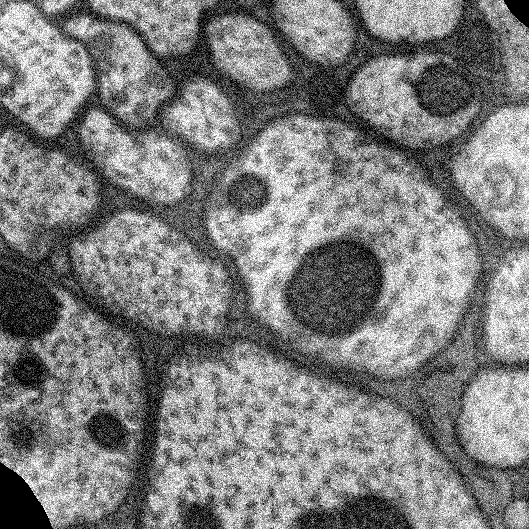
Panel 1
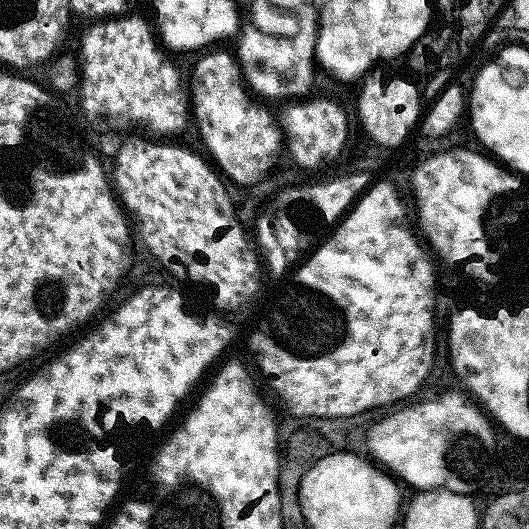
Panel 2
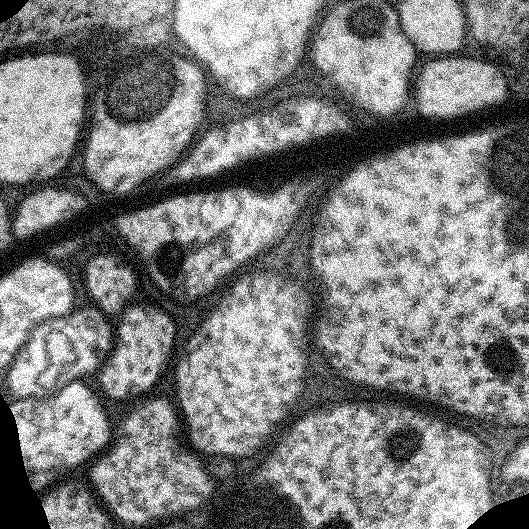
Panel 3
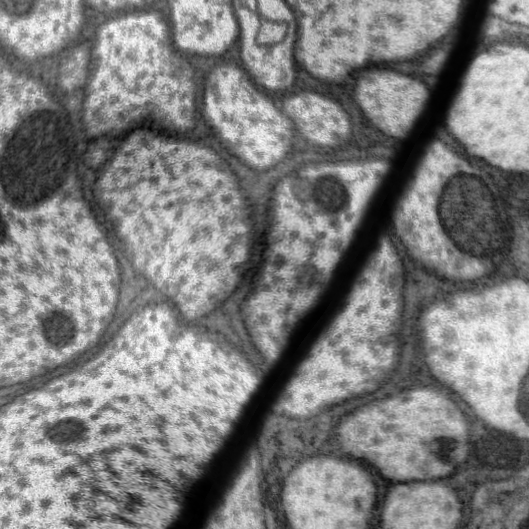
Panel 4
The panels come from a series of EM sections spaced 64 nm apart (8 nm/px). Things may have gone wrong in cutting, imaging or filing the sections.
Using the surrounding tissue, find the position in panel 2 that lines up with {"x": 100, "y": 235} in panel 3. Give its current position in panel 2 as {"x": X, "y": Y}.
{"x": 359, "y": 150}

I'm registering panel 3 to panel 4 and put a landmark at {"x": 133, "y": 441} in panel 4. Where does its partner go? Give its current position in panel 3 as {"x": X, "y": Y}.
{"x": 486, "y": 305}

